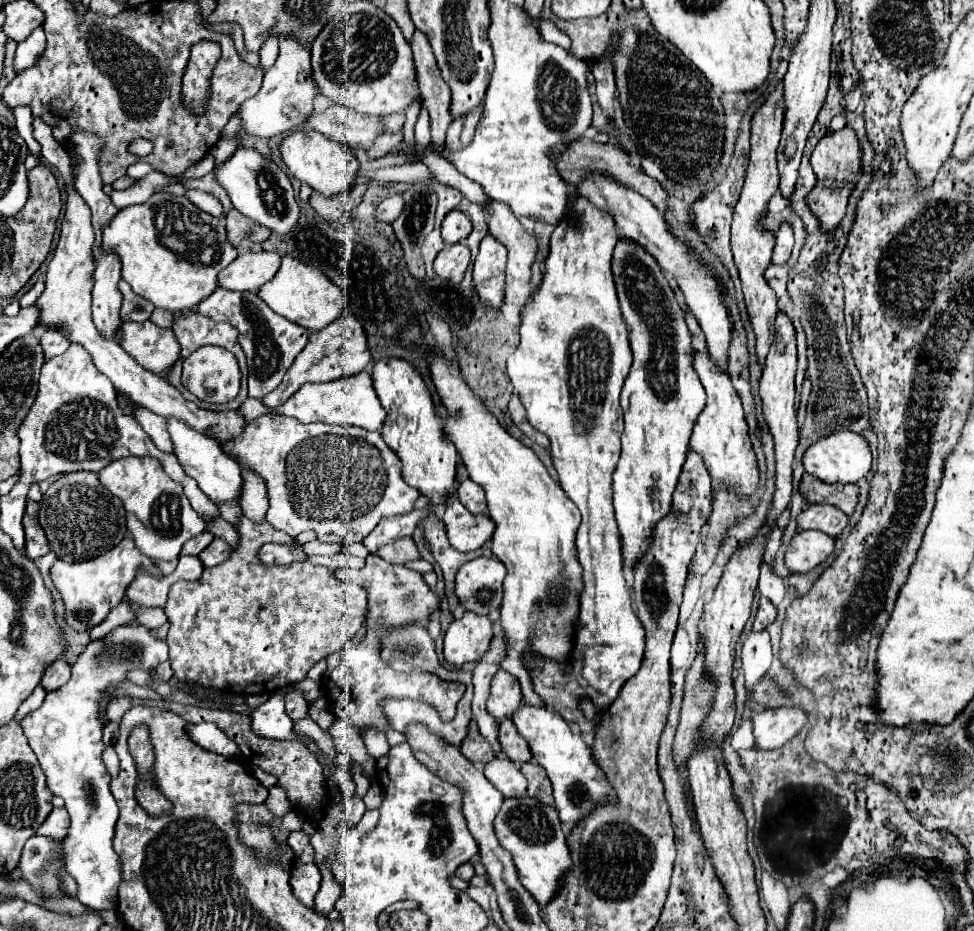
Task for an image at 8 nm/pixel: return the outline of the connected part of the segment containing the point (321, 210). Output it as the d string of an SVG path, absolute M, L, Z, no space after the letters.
M312 192L310 196L310 206L324 218L324 220L330 220L330 222L336 222L350 206L350 194L344 192L344 194L338 194L334 198L324 198L320 196L318 192Z

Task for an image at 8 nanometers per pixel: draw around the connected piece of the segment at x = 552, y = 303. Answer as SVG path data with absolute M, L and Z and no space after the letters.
M584 196L572 204L570 220L580 224L580 232L574 232L566 222L556 226L556 230L552 232L550 252L544 260L546 268L542 274L542 282L522 310L520 344L516 352L508 358L508 376L514 390L520 394L530 424L550 438L552 460L560 476L560 486L582 514L582 522L576 534L576 546L578 560L584 568L584 588L580 596L580 620L576 622L576 650L572 674L562 676L556 664L548 660L544 662L526 658L522 662L530 670L534 690L544 698L548 706L554 706L566 722L578 722L582 732L594 732L594 724L580 716L578 700L582 696L590 696L596 706L608 708L616 700L624 682L640 670L646 638L644 628L630 606L630 594L622 574L622 552L618 540L620 534L612 508L612 472L620 456L620 434L624 428L620 390L632 364L628 330L622 320L610 270L612 250L616 246L618 232L612 216L592 206Z

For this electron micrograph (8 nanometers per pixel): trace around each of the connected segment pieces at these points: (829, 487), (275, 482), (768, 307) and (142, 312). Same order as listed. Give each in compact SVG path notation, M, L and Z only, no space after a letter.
M802 476L800 492L806 496L808 502L818 504L832 504L846 512L848 516L854 514L858 504L858 484L828 484L822 480L816 480L816 476Z
M262 414L256 420L256 428L246 432L232 442L232 452L240 456L252 470L256 470L268 488L270 508L266 520L290 536L298 536L304 530L314 530L320 542L354 544L362 542L382 518L408 514L414 510L420 492L404 484L400 458L384 444L380 432L368 432L356 426L332 426L332 424L302 424L296 418L282 414Z
M782 82L776 86L776 90L768 96L768 100L762 104L762 108L752 118L752 150L750 150L750 162L746 168L746 180L740 194L740 200L734 208L734 222L732 222L732 254L734 262L740 272L742 280L742 292L748 306L750 322L756 332L756 350L760 364L764 366L764 358L768 354L768 348L774 338L774 318L778 314L776 306L776 294L770 288L770 284L764 278L764 270L772 262L772 248L776 246L776 234L762 228L762 220L768 214L768 204L778 192L778 168L776 168L776 150L780 142L780 130L782 130L782 118L784 118L784 100L782 100Z
M120 280L118 284L124 300L122 300L122 320L134 320L134 322L144 322L150 318L154 306L150 304L150 300L144 300L140 296L136 296L132 292L132 288L128 288L128 284L124 284L124 280Z

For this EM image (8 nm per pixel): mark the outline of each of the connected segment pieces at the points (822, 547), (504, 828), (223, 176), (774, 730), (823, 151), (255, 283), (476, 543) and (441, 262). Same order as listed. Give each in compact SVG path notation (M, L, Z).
M802 530L792 538L792 544L786 550L786 566L792 572L810 572L816 566L820 566L836 548L836 538L832 536L824 536L824 532L816 532L816 530Z
M528 796L516 800L504 800L494 822L500 846L514 856L520 882L536 898L540 906L548 904L548 900L556 896L556 888L560 888L560 876L564 876L564 872L572 868L572 858L568 852L566 836L562 832L562 822L558 818L556 808Z
M240 146L226 162L214 168L214 178L228 192L234 208L250 220L268 226L276 234L286 234L298 220L298 204L294 200L292 184L288 176L256 148Z
M794 706L766 708L762 714L756 714L752 722L756 746L774 750L794 738L808 724L808 714L802 708Z
M850 126L842 128L840 132L828 132L814 148L810 162L818 176L818 182L816 182L816 188L808 194L808 204L810 204L810 210L816 214L816 218L820 220L822 228L832 230L844 218L848 198L862 176L862 148L856 132Z
M266 250L240 254L232 264L228 264L218 274L218 282L222 288L256 292L262 284L266 284L268 280L272 280L272 276L276 276L280 260L282 260L280 254Z
M456 498L446 506L442 516L450 544L460 552L480 548L494 532L494 522L486 514L468 512Z
M460 242L452 246L444 246L434 260L434 272L452 284L460 284L468 268L468 262L470 262L468 246Z

